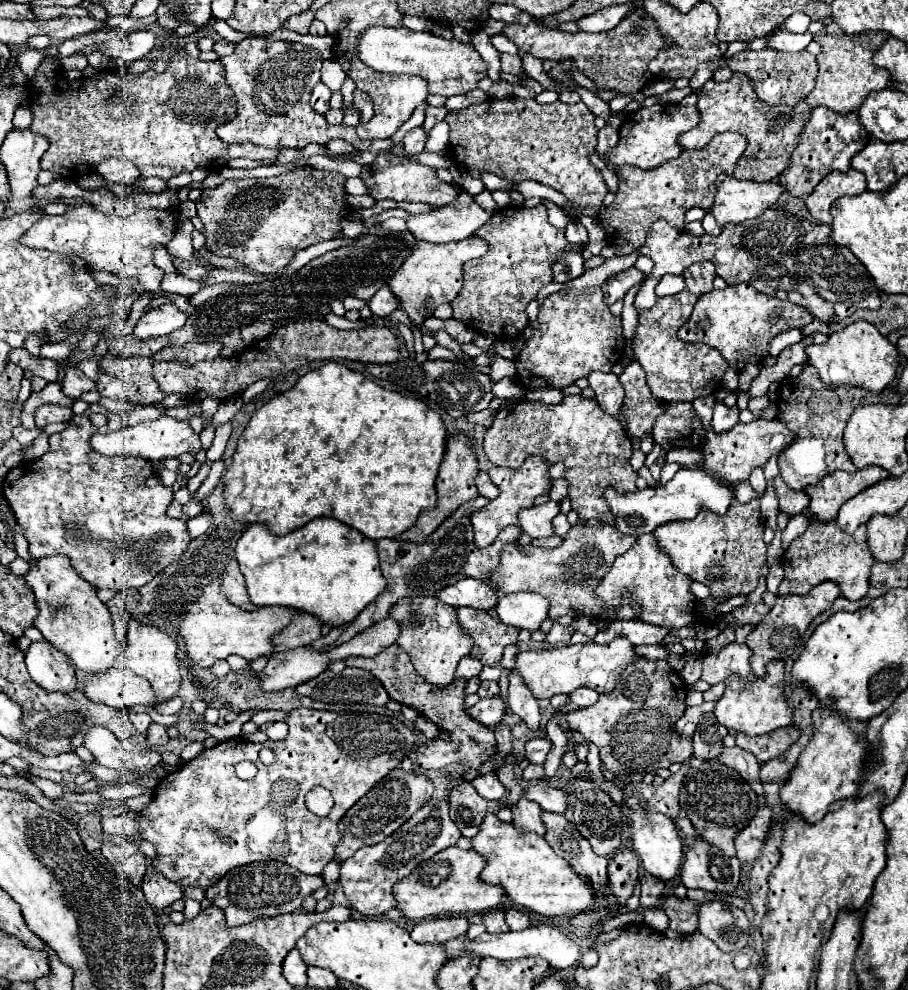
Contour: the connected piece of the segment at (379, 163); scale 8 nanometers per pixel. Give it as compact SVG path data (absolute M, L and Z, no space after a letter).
M378 155L374 163L364 165L360 171L360 179L368 187L368 195L376 201L380 199L394 199L394 201L412 201L412 203L428 203L428 205L448 205L456 197L456 187L442 183L436 179L436 169L418 165L414 161L398 159L398 157L382 157Z

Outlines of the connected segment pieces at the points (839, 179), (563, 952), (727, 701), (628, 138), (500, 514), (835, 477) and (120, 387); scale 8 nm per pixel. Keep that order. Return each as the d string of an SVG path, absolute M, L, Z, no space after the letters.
M834 171L830 175L826 175L816 191L806 199L806 207L810 211L810 215L820 221L830 225L832 223L832 215L830 215L830 207L838 197L844 195L860 195L866 191L866 177L860 171Z
M536 925L536 927L528 927L528 929L520 931L520 933L514 933L514 931L500 933L500 935L482 933L480 937L466 939L466 941L462 941L462 939L450 939L448 943L444 943L444 955L446 955L446 961L458 959L462 955L472 955L472 957L478 957L478 959L494 957L494 959L500 959L500 961L518 959L518 957L526 957L526 955L540 955L540 957L544 957L550 963L552 969L562 971L562 969L578 965L580 947L572 941L572 937L568 937L560 929L554 929L550 925Z
M784 661L768 663L768 671L762 679L746 681L738 675L728 675L728 679L724 679L724 685L726 685L726 691L722 699L716 703L714 715L718 723L724 725L726 729L736 729L738 733L756 737L756 735L766 735L774 729L792 725L792 709L786 697L782 695L784 685L786 685L784 683Z
M644 105L634 113L628 113L620 127L620 141L612 151L608 151L606 159L612 165L634 165L640 169L654 169L670 159L676 159L682 149L676 143L676 137L688 129L692 129L698 123L696 109L690 105Z
M536 457L526 459L526 463L516 471L508 471L508 469L502 469L502 467L492 467L490 469L490 479L500 489L500 495L496 499L488 501L488 505L484 509L472 513L472 517L470 517L472 529L474 529L474 543L478 547L488 547L498 537L498 533L508 525L520 527L518 511L526 509L526 507L532 507L534 499L538 495L548 493L550 487L552 487L552 479L548 477L548 469L550 469L550 465L544 463L544 459L536 459Z
M866 467L854 473L834 471L824 481L804 489L804 493L810 497L808 517L824 523L834 521L838 515L838 509L848 499L852 499L854 495L858 495L860 491L864 491L866 487L872 487L882 479L888 479L888 471L884 471L882 467Z
M104 355L102 359L90 357L86 361L80 361L78 369L96 383L98 393L102 397L128 401L134 405L152 405L166 397L166 395L160 395L160 389L156 387L156 381L152 379L152 359L148 357L132 357L132 359L122 359L122 357L112 357L112 355Z

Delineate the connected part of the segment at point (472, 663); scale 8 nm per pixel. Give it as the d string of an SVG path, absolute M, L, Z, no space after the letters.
M466 655L462 661L460 661L460 667L456 669L456 679L460 681L470 681L472 677L478 677L482 673L482 663L478 659L472 659L470 655Z

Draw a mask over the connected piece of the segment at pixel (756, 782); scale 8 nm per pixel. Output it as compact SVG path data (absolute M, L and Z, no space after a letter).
M724 747L722 753L718 755L718 761L724 763L724 765L728 765L728 767L732 767L732 769L736 769L736 771L742 775L742 779L746 779L746 781L750 783L750 787L752 787L760 797L764 795L762 783L760 783L760 777L758 777L758 773L760 773L760 763L756 761L756 757L754 757L752 753L744 751L744 749L740 749L740 747L730 747L730 749Z

